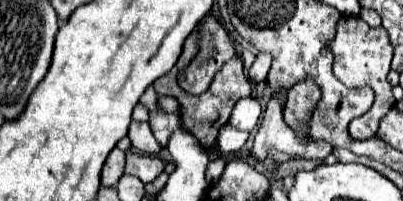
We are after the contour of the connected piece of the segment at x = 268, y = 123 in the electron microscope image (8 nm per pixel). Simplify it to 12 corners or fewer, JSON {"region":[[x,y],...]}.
{"region":[[281,91],[263,113],[253,155],[263,161],[271,147],[303,159],[325,159],[325,141],[303,143],[283,121]]}

